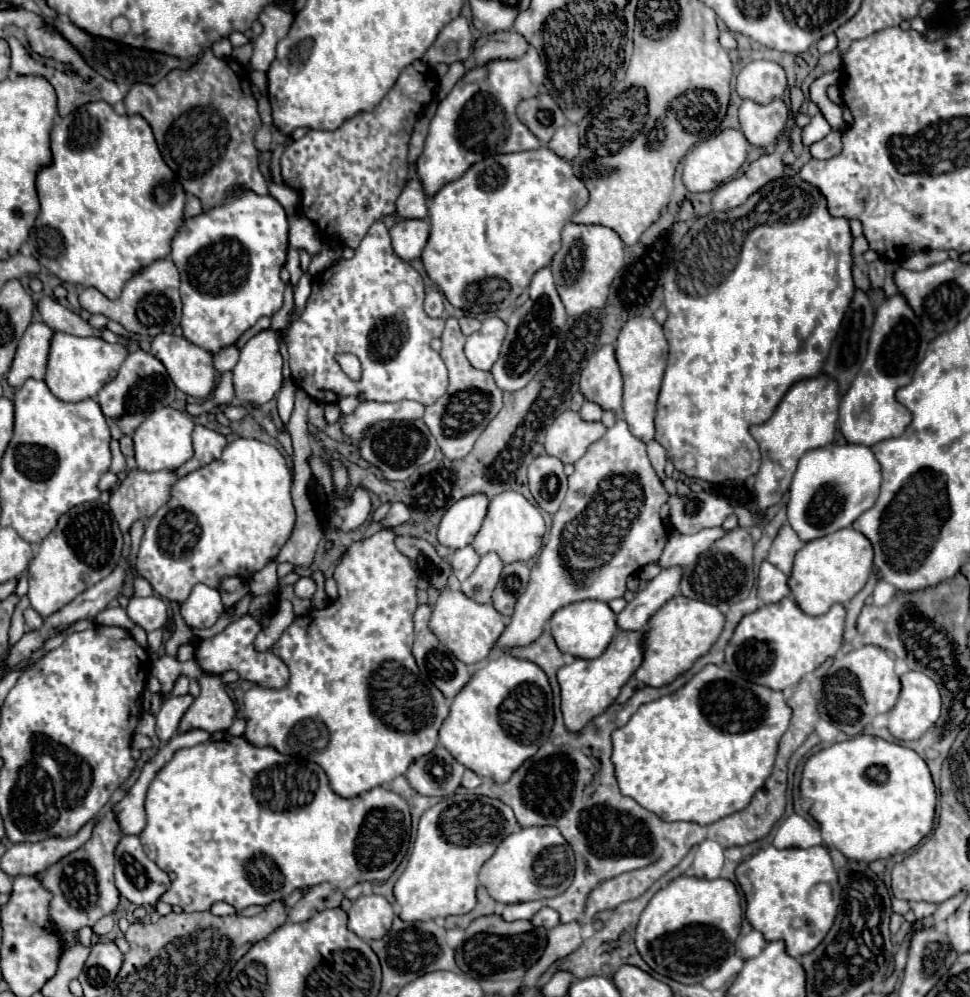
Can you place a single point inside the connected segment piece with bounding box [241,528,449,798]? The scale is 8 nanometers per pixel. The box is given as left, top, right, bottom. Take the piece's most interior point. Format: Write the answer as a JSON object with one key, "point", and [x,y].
{"point":[355,704]}

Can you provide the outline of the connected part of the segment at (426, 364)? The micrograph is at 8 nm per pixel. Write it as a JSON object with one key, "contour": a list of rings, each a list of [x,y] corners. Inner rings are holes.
{"contour":[[[375,222],[367,236],[361,240],[351,260],[339,260],[325,272],[317,274],[311,284],[311,294],[303,314],[291,322],[287,332],[289,366],[293,380],[315,402],[331,404],[345,396],[355,396],[361,402],[399,402],[415,400],[425,406],[437,402],[447,388],[447,368],[441,356],[429,346],[433,338],[439,338],[445,320],[429,318],[423,312],[425,286],[415,268],[399,258],[391,246],[389,230],[383,222]],[[399,284],[407,284],[407,290],[395,290]],[[351,352],[361,362],[361,380],[351,380],[335,362],[335,354]]]}

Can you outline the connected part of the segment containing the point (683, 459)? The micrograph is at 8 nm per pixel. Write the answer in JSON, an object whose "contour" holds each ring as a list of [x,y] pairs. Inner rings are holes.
{"contour":[[[779,178],[763,186],[759,192],[751,194],[749,200],[733,210],[727,212],[709,212],[703,218],[697,218],[691,230],[681,240],[679,252],[677,252],[677,270],[667,270],[663,294],[665,294],[665,308],[667,308],[667,320],[663,324],[665,338],[669,342],[669,362],[663,378],[663,386],[657,400],[657,416],[655,416],[655,440],[667,450],[667,458],[673,462],[675,470],[683,472],[687,478],[701,478],[711,484],[719,484],[725,480],[745,480],[753,474],[757,474],[761,466],[761,452],[757,446],[757,440],[751,436],[749,428],[757,426],[761,422],[767,422],[773,416],[773,410],[777,408],[777,402],[785,396],[791,384],[803,378],[813,378],[821,372],[823,362],[829,354],[829,342],[833,342],[839,324],[843,320],[843,314],[851,302],[855,284],[851,278],[851,230],[849,222],[845,218],[833,218],[827,212],[825,198],[821,192],[795,178]]]}

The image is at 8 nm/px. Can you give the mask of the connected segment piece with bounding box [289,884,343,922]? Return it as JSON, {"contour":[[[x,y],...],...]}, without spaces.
{"contour":[[[321,884],[309,888],[309,892],[289,910],[291,922],[305,922],[313,914],[325,910],[325,908],[339,908],[343,902],[343,892],[337,890],[333,884]]]}

